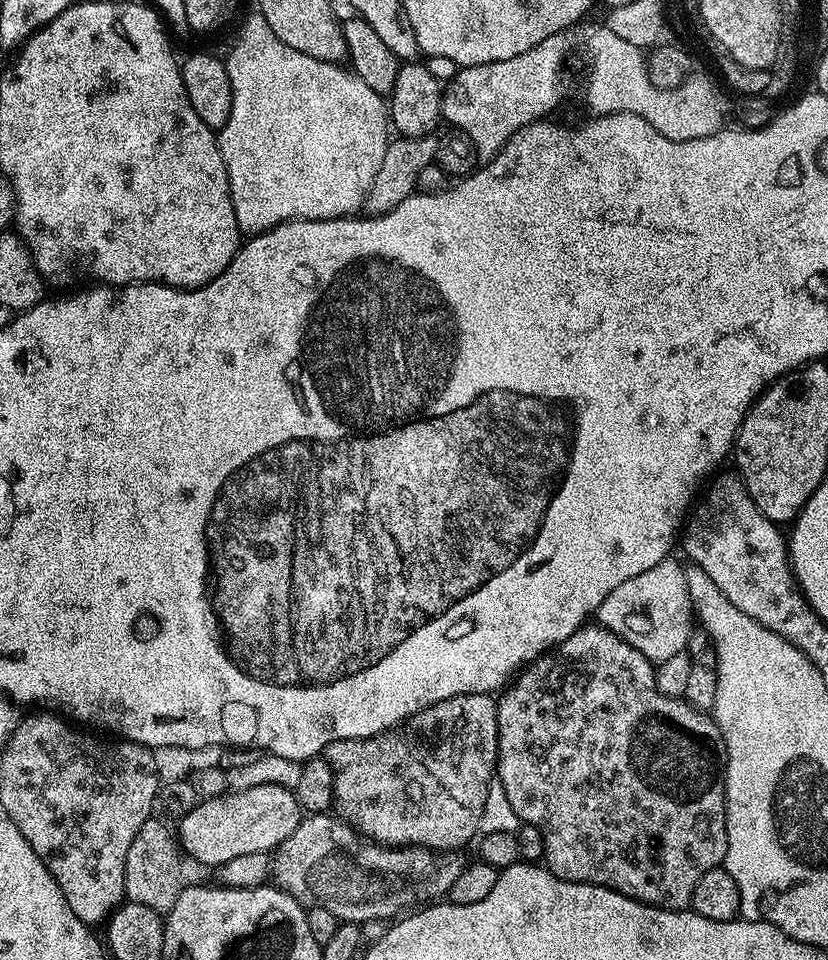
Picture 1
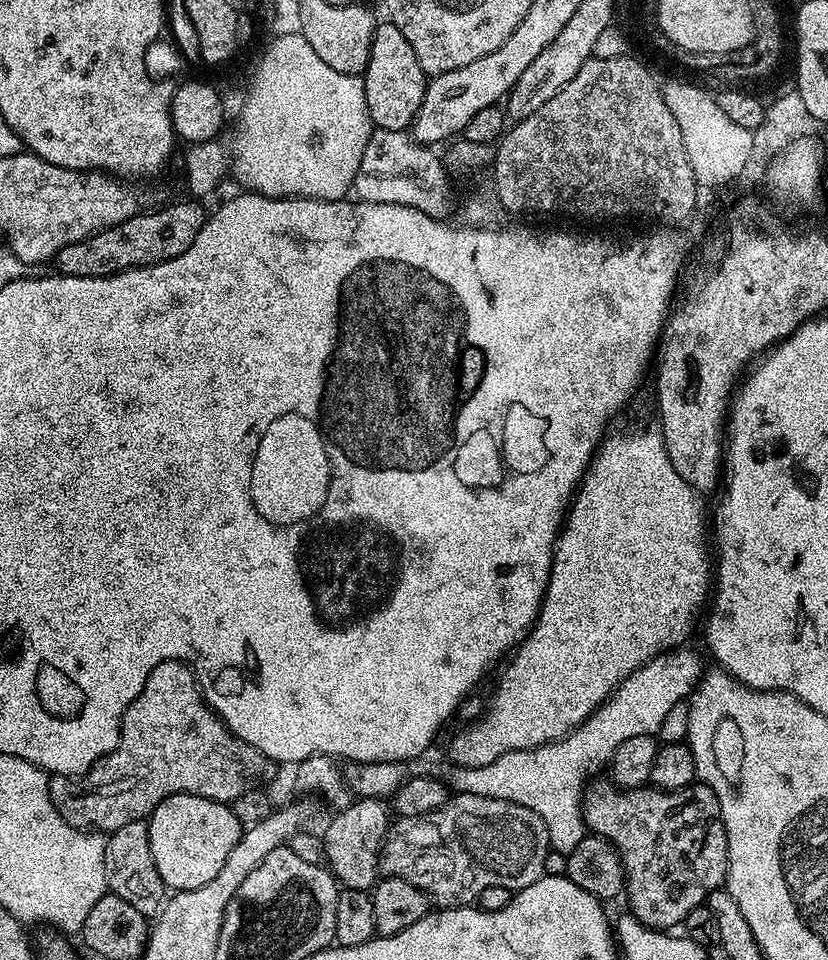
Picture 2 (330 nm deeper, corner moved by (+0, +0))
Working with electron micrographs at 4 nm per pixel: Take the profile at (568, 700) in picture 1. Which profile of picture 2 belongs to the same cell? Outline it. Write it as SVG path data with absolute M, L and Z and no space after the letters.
M611 782L593 783L584 793L584 823L589 833L609 840L624 867L627 911L648 928L672 930L683 925L690 910L701 907L711 892L723 889L728 879L728 839L718 798L705 784L693 782L682 790L618 788Z

